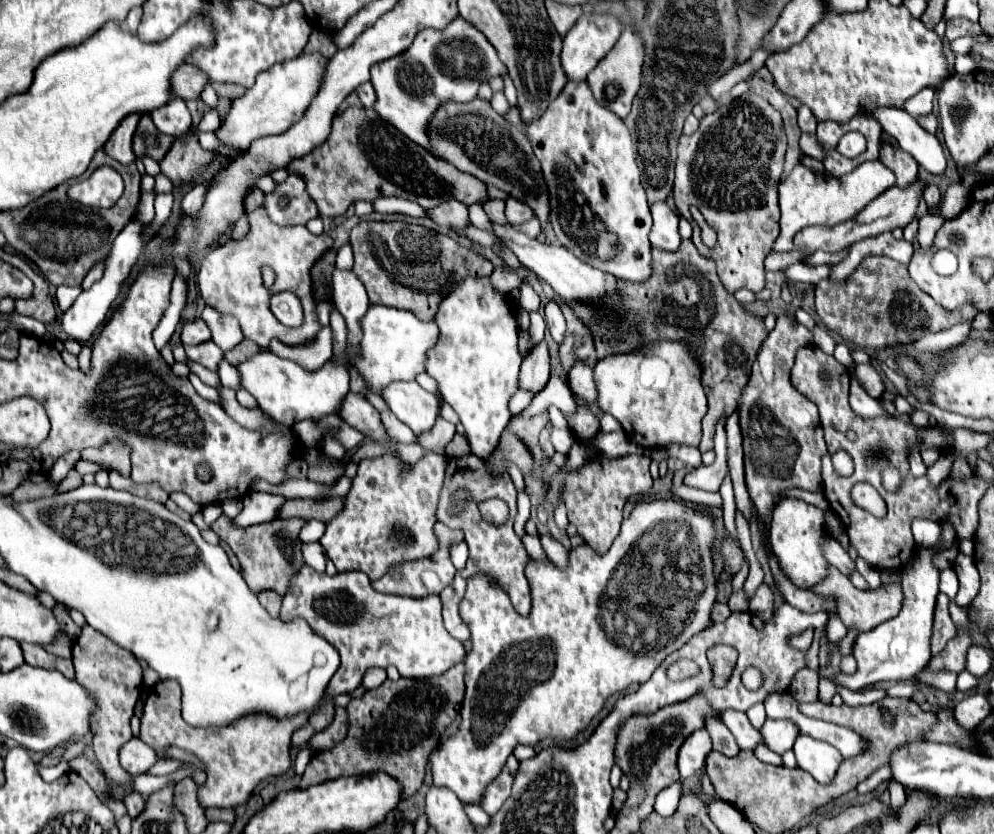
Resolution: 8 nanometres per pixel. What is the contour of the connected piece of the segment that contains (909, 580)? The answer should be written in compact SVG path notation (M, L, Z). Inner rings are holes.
M939 522L941 542L927 548L917 548L915 556L903 568L903 606L899 614L873 630L859 633L853 646L853 656L857 660L857 671L853 676L843 672L833 676L833 682L841 688L859 692L877 682L901 682L913 678L925 668L931 658L931 634L933 634L933 612L939 594L939 568L935 566L935 556L947 550L955 540L955 528L949 522Z

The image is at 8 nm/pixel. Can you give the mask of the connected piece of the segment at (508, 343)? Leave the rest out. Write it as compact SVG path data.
M467 278L461 286L457 286L457 290L453 290L453 294L445 298L445 302L441 302L435 314L435 320L439 324L441 336L439 336L437 346L429 352L427 374L439 382L441 396L453 406L461 424L465 426L471 452L477 458L487 460L493 448L497 446L497 440L503 428L511 420L507 402L517 392L517 374L519 374L519 366L523 360L517 352L515 308L507 300L507 296L499 296L491 288L489 278Z

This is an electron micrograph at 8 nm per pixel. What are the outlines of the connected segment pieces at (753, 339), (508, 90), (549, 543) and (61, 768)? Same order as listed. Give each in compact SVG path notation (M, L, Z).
M683 240L681 248L677 252L663 252L663 250L655 248L653 250L653 278L643 284L633 284L633 282L621 280L621 292L627 294L627 300L621 300L621 302L613 300L613 302L603 302L603 304L573 304L573 312L593 332L597 356L605 358L609 354L629 352L629 350L641 348L641 346L657 342L657 340L685 340L685 342L695 344L703 356L703 386L709 390L709 394L707 394L709 412L703 418L703 440L699 444L699 450L701 452L713 450L715 426L717 426L719 418L729 416L737 410L741 390L745 388L749 374L751 374L751 364L761 348L761 342L767 338L763 320L753 316L751 312L747 312L735 300L735 296L729 294L721 286L721 280L717 278L713 262L703 258L691 240Z
M503 74L503 82L504 82L504 94L510 104L511 107L517 107L517 92L515 86L513 86L513 82L511 82L511 78L507 76L507 74Z
M541 536L541 542L543 542L543 548L549 556L549 560L559 566L559 568L567 568L569 566L569 550L563 548L561 542L553 540L551 536Z
M59 762L57 766L51 766L51 768L39 768L39 772L41 772L41 778L43 780L51 782L51 780L57 780L59 776L63 776L65 772L69 772L69 764Z

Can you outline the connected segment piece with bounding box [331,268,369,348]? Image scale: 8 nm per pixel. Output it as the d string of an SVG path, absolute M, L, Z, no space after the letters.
M341 268L333 270L331 284L333 284L333 302L349 326L349 344L357 348L357 342L361 338L359 320L365 316L369 308L365 286L361 284L359 276L353 270Z

